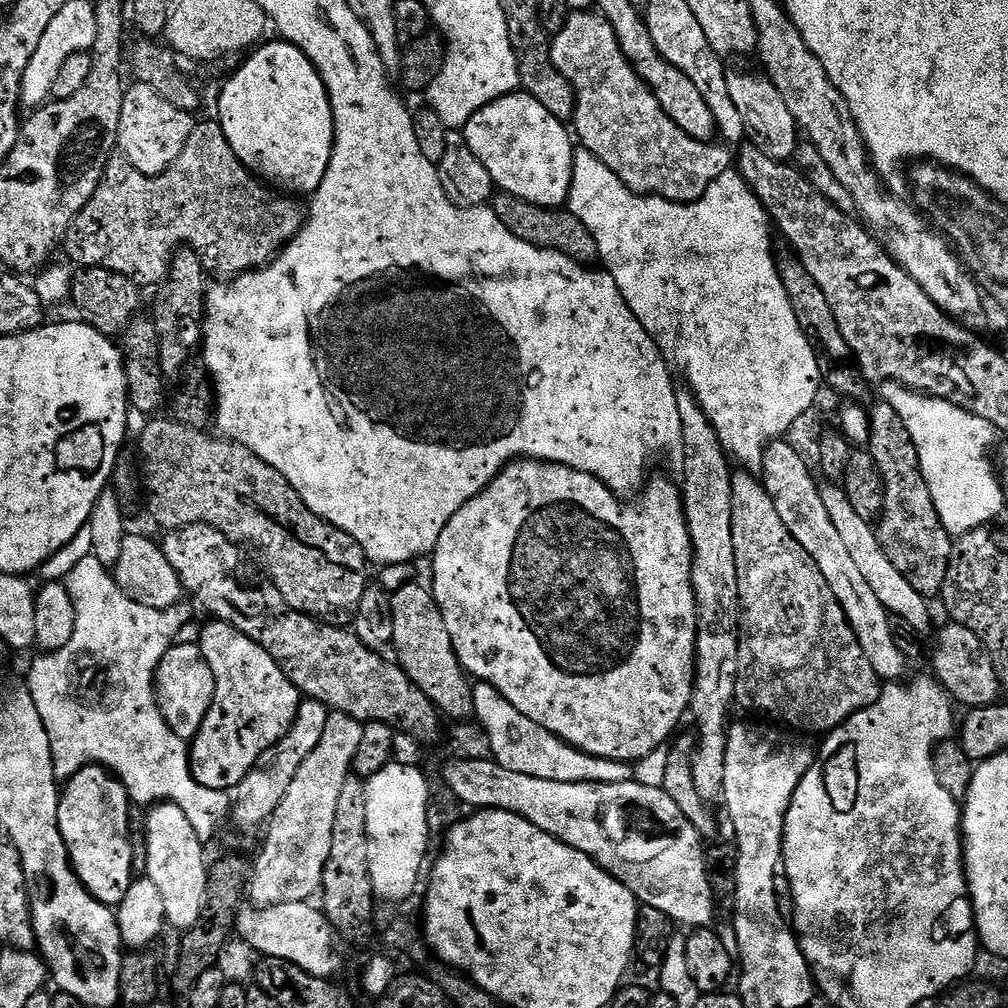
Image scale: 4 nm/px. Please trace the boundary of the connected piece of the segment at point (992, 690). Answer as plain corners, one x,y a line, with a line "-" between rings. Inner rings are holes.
948,622
941,630
940,637
936,640
936,653
932,656
932,668
935,679
940,681
944,691
957,705
965,704
965,709
971,710
997,703
998,681
992,657
978,634
971,632
966,626

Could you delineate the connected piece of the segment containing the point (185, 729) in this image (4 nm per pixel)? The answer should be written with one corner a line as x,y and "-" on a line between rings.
177,642
168,649
156,671
156,701
170,730
174,730
178,738
186,742
196,739
198,730
214,702
215,689
214,674
200,652
199,643

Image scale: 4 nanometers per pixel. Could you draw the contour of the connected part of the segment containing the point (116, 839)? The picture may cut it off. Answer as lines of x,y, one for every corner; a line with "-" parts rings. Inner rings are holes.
90,764
67,777
60,794
58,830
72,860
72,868
85,890
95,900
109,906
119,906
122,898
126,898
126,890
130,890
134,879
132,844
128,841
128,804
130,805
130,797
122,781
98,764

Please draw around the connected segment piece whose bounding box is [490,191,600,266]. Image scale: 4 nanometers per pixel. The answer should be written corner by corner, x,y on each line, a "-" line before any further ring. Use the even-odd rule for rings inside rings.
501,191
493,195
490,206
494,214
498,214
502,226
510,230
510,234
522,238
522,242
530,242
535,248
549,248
551,252
560,252
585,266
591,265
591,260
595,261
600,255
594,242
594,234
586,230
584,223
573,212
564,208
543,208
534,202
526,202
514,194

